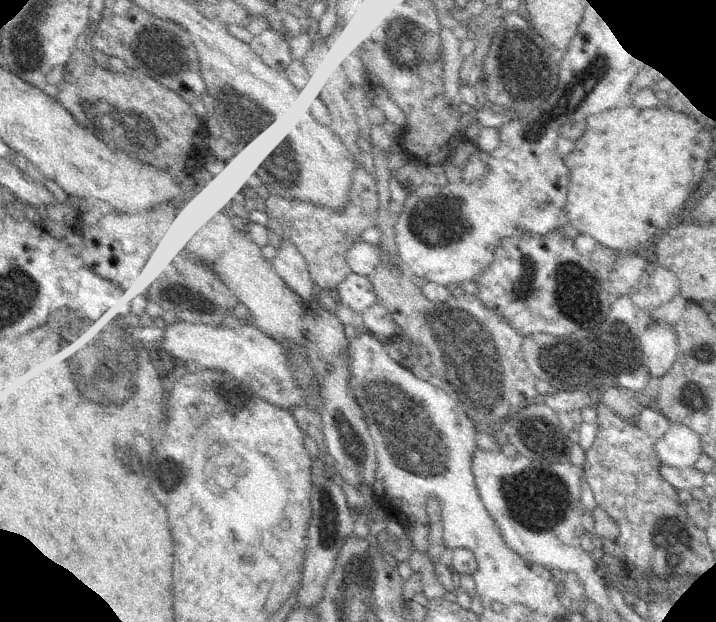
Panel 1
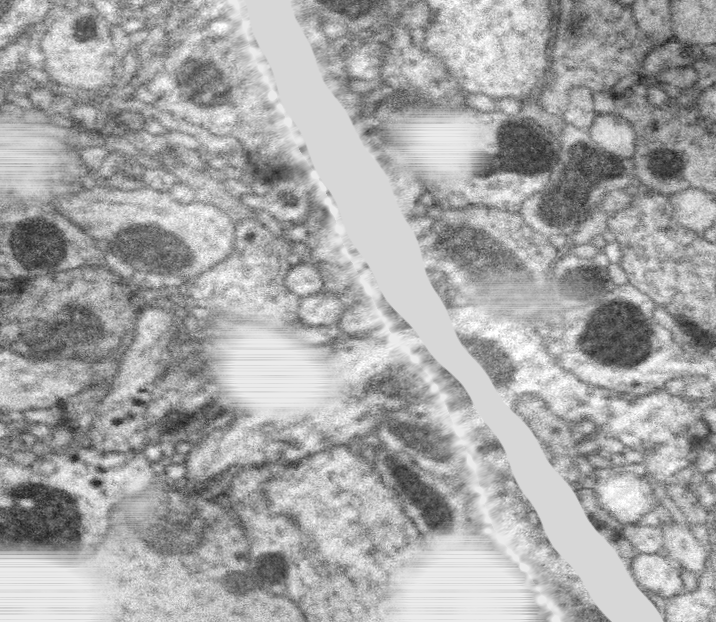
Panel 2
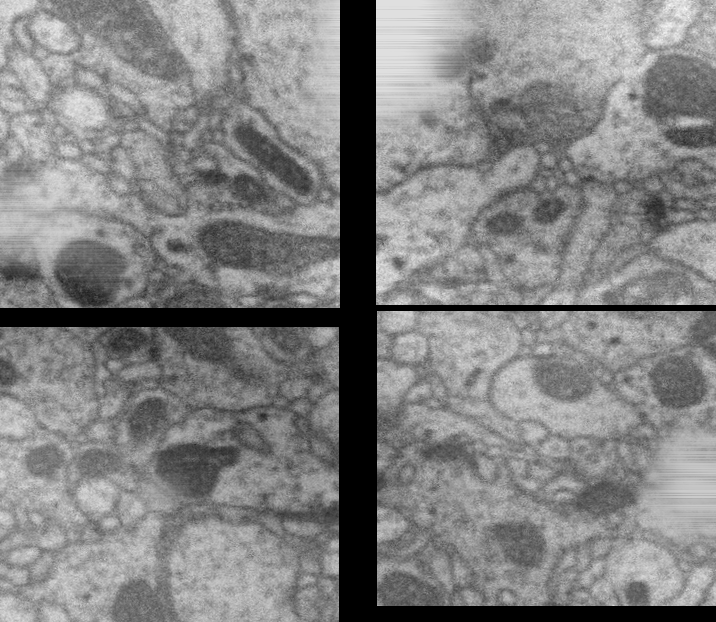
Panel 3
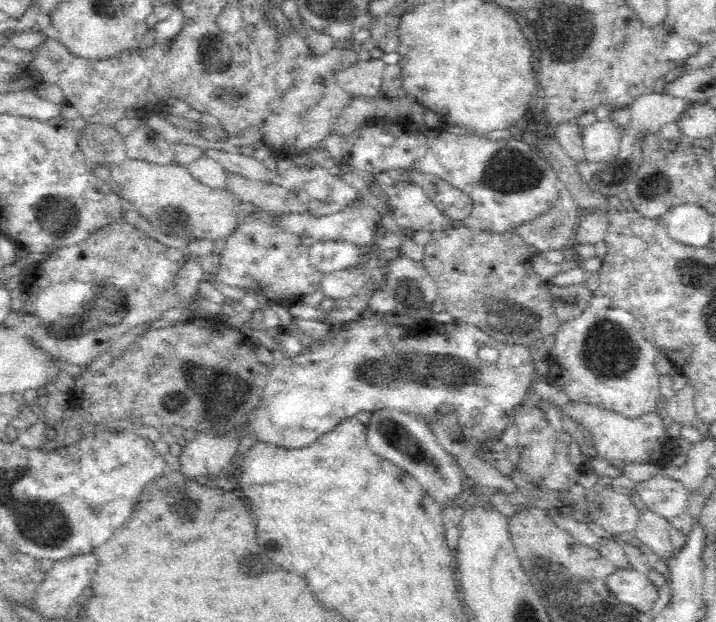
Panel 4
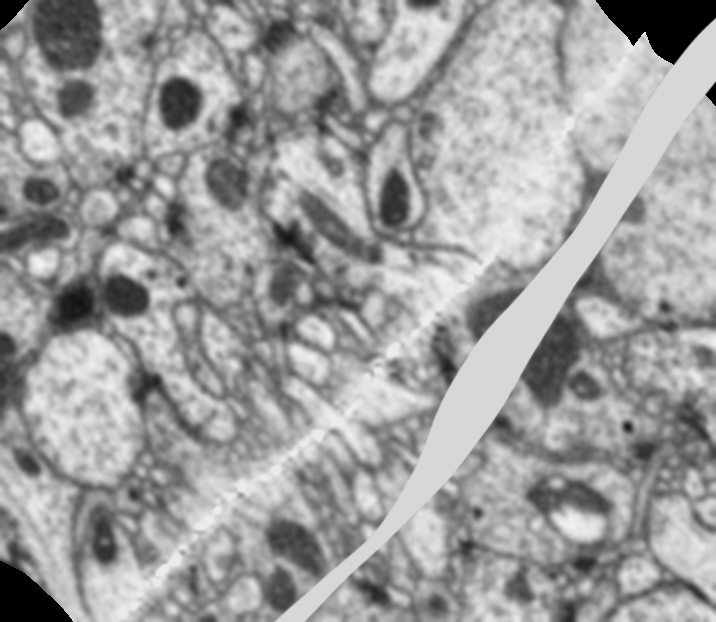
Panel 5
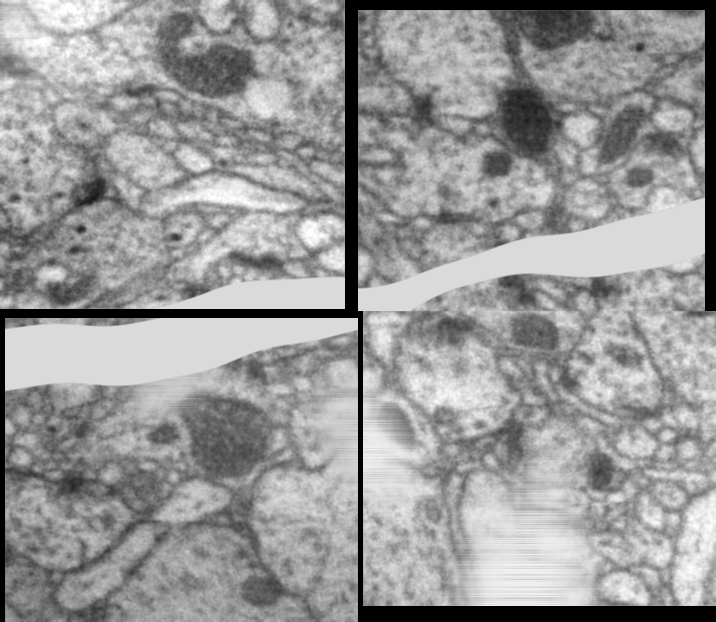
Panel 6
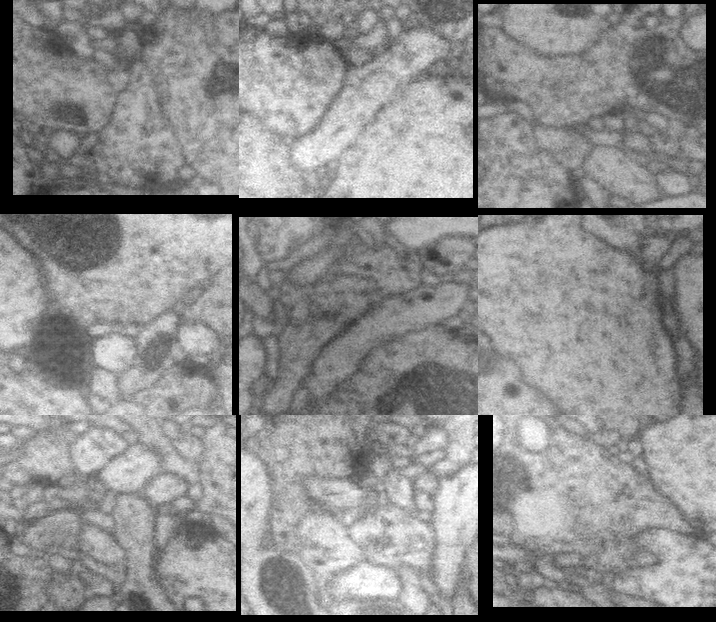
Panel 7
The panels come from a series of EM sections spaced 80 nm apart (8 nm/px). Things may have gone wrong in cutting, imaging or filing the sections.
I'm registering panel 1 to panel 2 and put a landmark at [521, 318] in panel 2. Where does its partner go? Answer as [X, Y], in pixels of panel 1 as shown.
[473, 428]

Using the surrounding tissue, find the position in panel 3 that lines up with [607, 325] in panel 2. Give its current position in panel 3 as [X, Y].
[102, 279]

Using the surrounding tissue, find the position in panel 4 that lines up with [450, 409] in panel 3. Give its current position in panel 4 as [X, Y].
[287, 195]

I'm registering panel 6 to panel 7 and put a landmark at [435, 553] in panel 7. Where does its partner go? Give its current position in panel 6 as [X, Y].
[680, 562]

